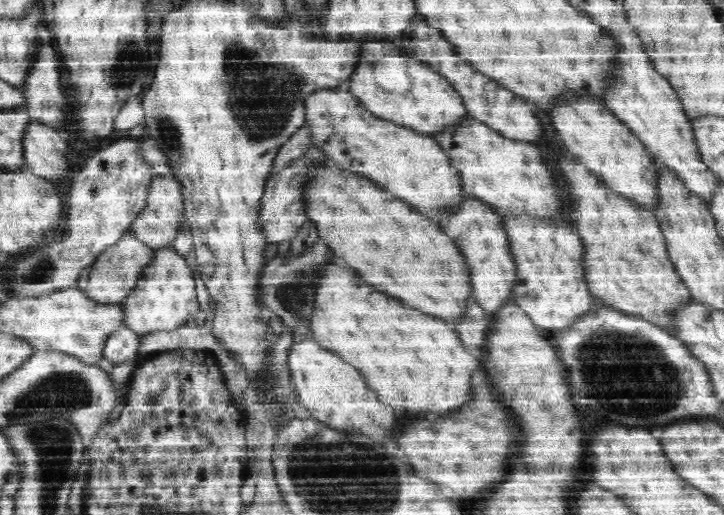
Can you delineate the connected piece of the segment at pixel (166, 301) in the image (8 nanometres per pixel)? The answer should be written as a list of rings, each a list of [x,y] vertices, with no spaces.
[[[174,247],[158,249],[154,262],[144,270],[144,276],[136,284],[134,292],[124,300],[127,306],[124,326],[132,327],[132,330],[144,335],[157,331],[172,332],[184,324],[193,323],[194,316],[200,312],[195,276],[187,257]]]

